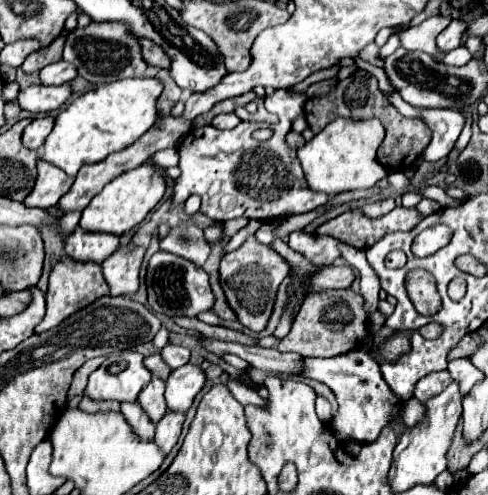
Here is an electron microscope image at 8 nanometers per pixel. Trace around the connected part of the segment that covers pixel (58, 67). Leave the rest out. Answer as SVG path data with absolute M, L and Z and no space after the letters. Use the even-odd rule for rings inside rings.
M59 60L51 66L45 66L45 70L39 72L39 78L41 78L41 84L59 86L59 84L67 84L73 78L77 78L77 70L75 70L75 66L69 66L69 62Z

